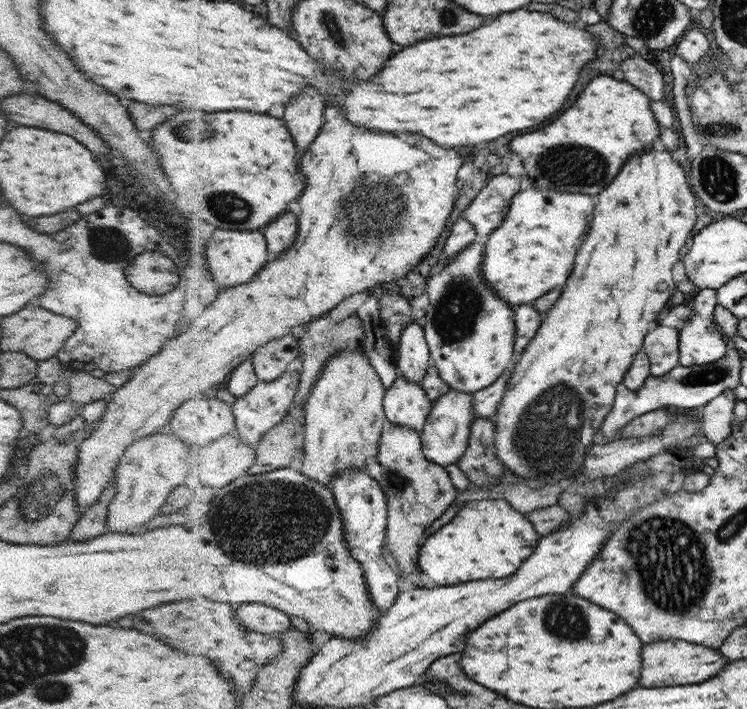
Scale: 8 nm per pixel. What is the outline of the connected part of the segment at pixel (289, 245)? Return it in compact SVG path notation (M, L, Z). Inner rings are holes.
M288 211L286 214L282 214L280 218L276 218L272 225L265 228L264 234L267 236L273 258L282 257L297 244L301 223L299 216Z

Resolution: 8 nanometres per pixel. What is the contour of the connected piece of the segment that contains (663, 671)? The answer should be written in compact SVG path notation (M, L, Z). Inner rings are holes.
M672 639L668 642L646 644L644 646L644 682L640 682L640 686L656 688L664 685L694 685L716 676L718 672L722 672L726 664L728 664L728 658L724 658L716 648L708 648L704 644Z

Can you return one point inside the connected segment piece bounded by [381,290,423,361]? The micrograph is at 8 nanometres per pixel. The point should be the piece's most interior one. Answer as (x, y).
(398, 313)

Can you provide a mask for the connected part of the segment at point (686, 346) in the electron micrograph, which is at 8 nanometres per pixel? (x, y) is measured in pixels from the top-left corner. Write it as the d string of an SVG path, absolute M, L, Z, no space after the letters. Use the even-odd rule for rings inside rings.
M702 288L694 296L692 315L680 328L679 365L711 365L726 355L726 344L714 322L714 308L717 305L716 290Z

